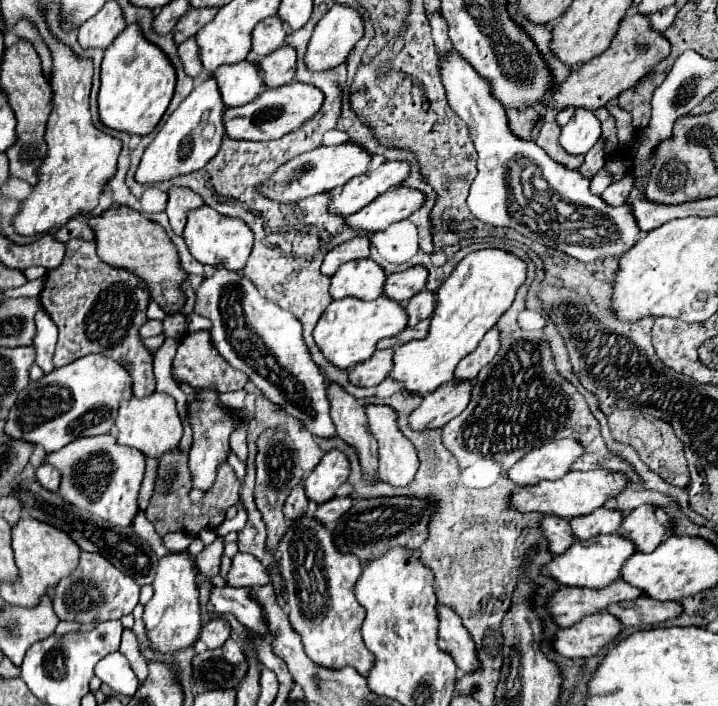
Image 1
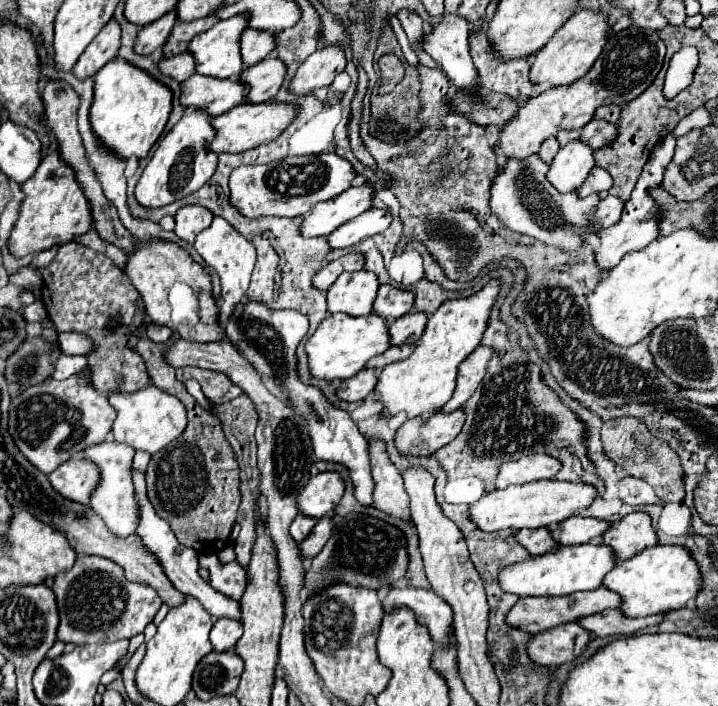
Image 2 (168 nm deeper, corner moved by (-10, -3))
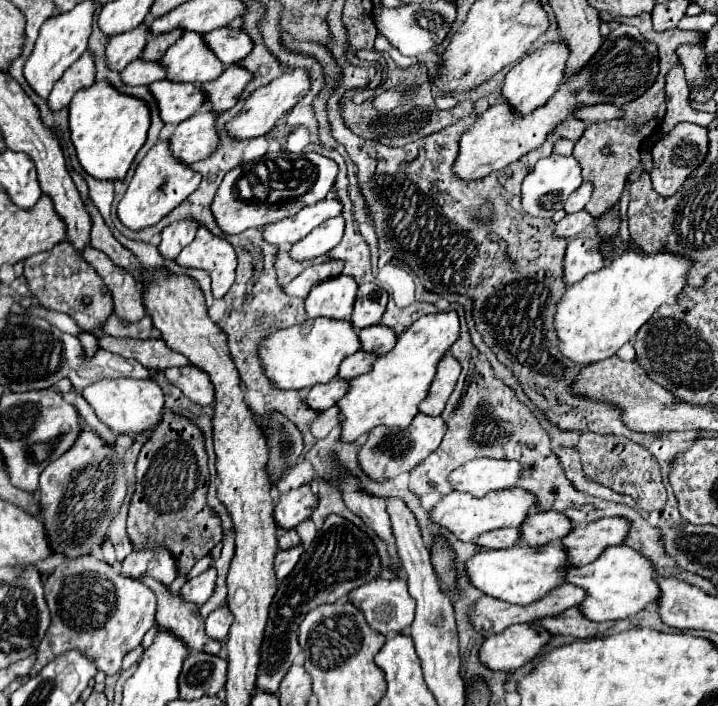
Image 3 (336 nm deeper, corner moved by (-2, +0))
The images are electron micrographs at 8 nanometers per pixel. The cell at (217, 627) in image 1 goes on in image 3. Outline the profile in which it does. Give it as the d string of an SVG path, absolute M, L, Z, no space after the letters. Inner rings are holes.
M227 605L211 611L211 615L205 619L207 623L207 635L217 639L217 641L223 641L231 629L231 623L233 623L233 613L229 611Z

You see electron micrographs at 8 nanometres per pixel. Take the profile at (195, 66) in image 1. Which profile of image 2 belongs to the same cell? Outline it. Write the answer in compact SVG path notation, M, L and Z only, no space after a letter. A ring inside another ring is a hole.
M183 52L179 56L171 56L171 58L161 60L159 68L163 74L173 76L175 80L183 82L195 74L195 58L191 52Z

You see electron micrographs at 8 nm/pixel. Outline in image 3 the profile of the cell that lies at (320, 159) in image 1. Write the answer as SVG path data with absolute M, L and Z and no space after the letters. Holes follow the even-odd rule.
M301 153L297 155L297 159L291 159L291 169L289 173L285 175L285 179L277 181L277 193L271 193L265 201L243 201L239 197L239 191L237 191L237 181L239 177L243 175L243 167L235 167L231 169L221 185L219 185L219 191L211 203L211 213L219 225L219 229L223 233L229 233L229 235L235 235L235 233L241 233L245 229L251 229L251 227L265 227L265 225L271 225L271 223L277 223L281 219L287 219L287 217L293 217L297 211L301 211L305 205L313 205L321 199L325 199L325 195L331 191L333 183L335 183L335 175L337 175L337 163L333 159L327 159L323 155L317 155L317 153Z

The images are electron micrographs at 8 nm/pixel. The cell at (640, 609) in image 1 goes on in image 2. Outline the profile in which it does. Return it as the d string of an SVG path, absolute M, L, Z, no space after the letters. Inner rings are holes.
M617 608L617 610L603 610L599 614L591 614L587 618L581 618L579 624L583 628L587 628L589 632L593 632L595 636L635 634L641 628L659 624L663 618L665 618L663 614L655 614L655 616L647 616L647 618L629 618L621 612L621 608Z

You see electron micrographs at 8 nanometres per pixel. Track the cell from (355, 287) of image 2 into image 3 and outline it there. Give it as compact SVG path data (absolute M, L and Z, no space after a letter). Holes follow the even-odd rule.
M339 275L315 285L305 299L307 317L329 317L329 319L349 319L351 307L355 303L357 283Z

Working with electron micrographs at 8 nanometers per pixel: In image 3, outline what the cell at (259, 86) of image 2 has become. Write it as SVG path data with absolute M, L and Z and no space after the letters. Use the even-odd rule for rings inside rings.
M231 65L227 71L219 75L219 79L211 83L203 83L199 87L203 89L203 95L207 97L207 103L211 105L211 109L217 113L223 113L237 103L247 81L251 81L251 75L247 75L243 67Z

